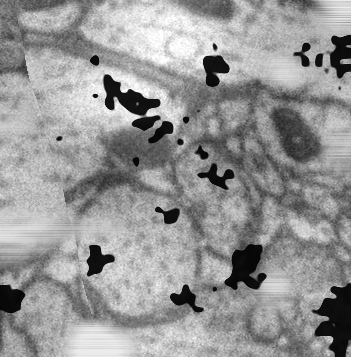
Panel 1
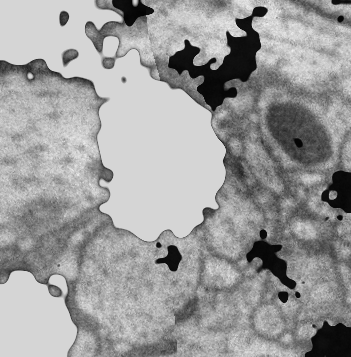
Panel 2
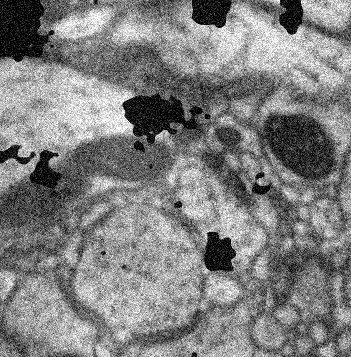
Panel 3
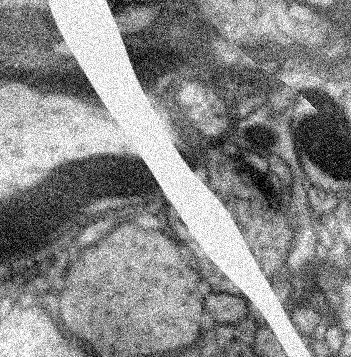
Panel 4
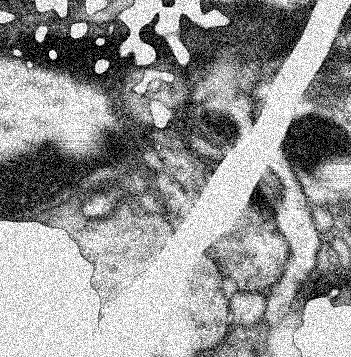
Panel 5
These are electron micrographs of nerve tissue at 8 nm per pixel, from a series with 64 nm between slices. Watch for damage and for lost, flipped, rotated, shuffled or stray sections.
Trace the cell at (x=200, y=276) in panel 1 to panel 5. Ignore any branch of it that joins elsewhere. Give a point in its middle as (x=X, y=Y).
(x=248, y=308)

